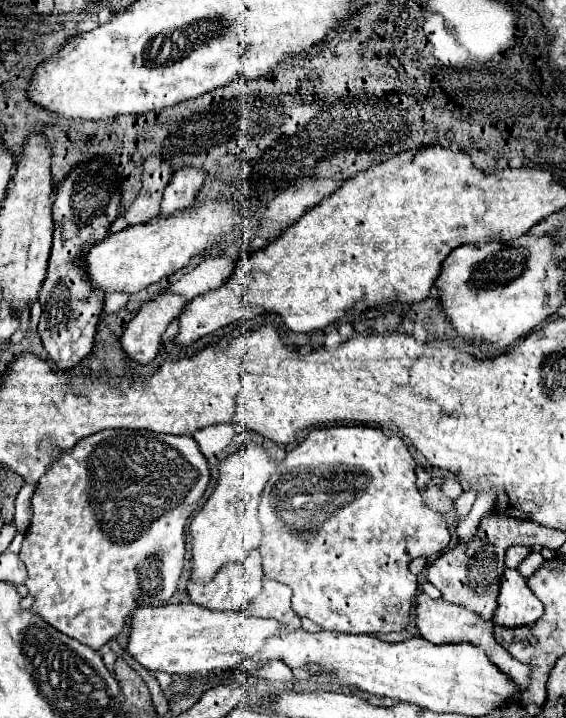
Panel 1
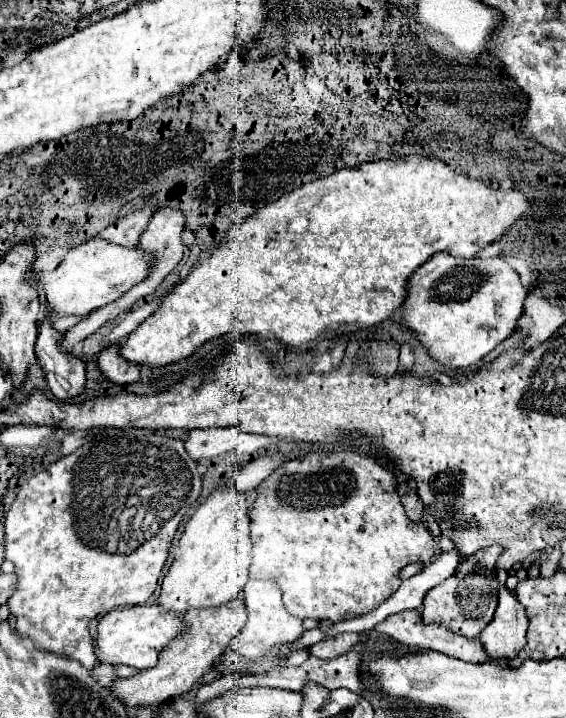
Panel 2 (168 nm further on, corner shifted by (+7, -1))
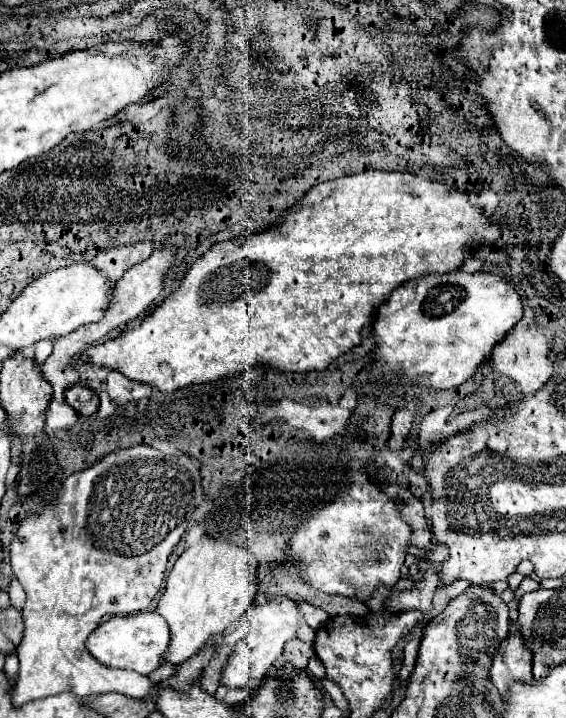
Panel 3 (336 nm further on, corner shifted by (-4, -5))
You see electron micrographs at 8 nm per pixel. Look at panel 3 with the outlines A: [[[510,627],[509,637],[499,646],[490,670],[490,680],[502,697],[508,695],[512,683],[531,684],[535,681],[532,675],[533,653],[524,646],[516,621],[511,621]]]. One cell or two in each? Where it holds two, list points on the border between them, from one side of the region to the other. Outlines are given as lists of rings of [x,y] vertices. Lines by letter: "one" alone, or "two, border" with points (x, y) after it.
A: one

